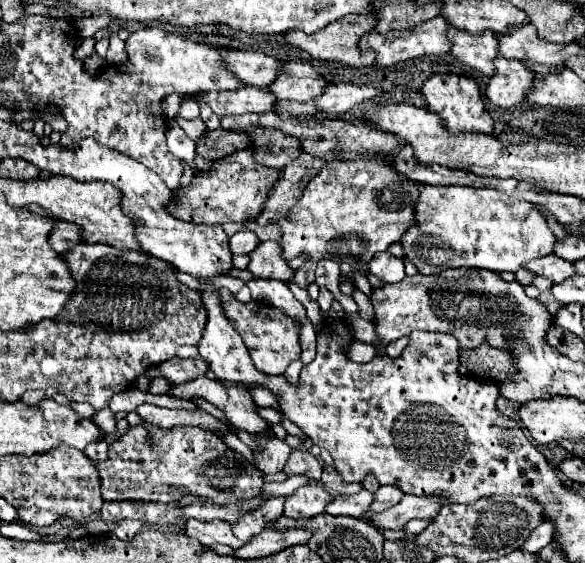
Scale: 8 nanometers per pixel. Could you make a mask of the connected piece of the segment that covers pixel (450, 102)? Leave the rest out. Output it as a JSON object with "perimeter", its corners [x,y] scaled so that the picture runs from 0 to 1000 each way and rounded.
{"perimeter":[[[771,128],[740,131],[723,153],[720,167],[726,171],[726,181],[737,199],[750,202],[761,213],[761,224],[768,234],[822,234],[839,238],[843,234],[843,213],[836,199],[829,195],[829,181],[822,174],[819,149],[802,135],[785,135]]]}

